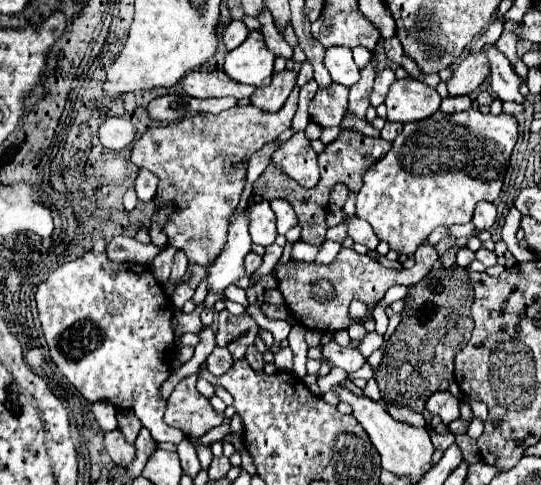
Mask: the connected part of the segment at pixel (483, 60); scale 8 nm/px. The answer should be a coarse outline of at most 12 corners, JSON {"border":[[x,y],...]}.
{"border":[[485,50],[469,52],[447,82],[451,96],[471,94],[489,76]]}

